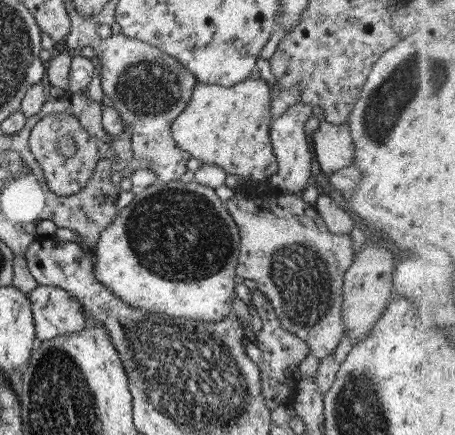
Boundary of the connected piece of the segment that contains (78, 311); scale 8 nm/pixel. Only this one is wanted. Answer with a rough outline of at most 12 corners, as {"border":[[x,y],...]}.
{"border":[[61,287],[28,292],[41,342],[85,328],[83,309]]}

